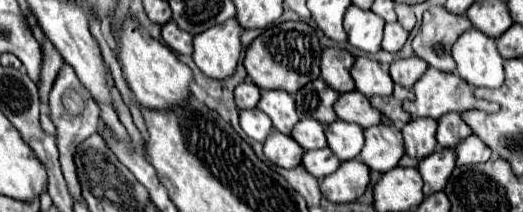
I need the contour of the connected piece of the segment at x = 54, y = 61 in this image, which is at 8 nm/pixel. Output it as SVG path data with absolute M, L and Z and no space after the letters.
M36 24L32 28L34 32L34 38L38 38L38 42L42 42L42 50L44 50L44 68L42 68L42 86L40 88L40 98L44 102L48 102L48 94L50 94L50 88L54 84L54 78L62 66L62 56L56 52L56 48L52 46L52 42L46 38L46 34L42 32L42 28Z

